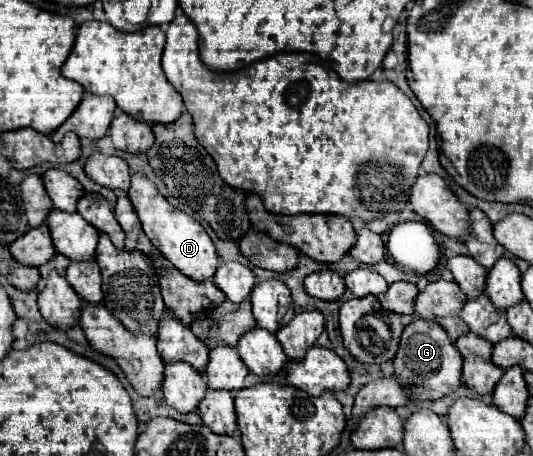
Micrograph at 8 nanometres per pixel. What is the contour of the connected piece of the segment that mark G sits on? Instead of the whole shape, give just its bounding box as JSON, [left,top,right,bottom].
[394,316,462,400]

